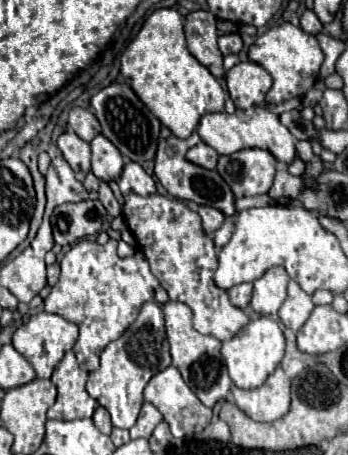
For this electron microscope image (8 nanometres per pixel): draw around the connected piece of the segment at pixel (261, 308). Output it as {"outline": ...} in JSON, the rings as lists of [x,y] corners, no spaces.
{"outline":[[[281,266],[269,268],[253,284],[251,308],[261,316],[275,316],[287,296],[287,282],[289,282],[289,276]]]}

